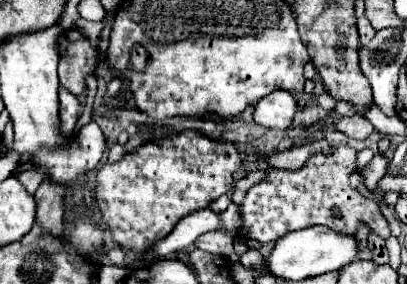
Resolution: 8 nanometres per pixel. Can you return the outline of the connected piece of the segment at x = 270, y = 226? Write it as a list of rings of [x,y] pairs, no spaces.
[[[339,146],[339,148],[333,148],[331,156],[313,154],[301,170],[295,170],[289,174],[287,170],[269,170],[267,180],[249,188],[241,204],[243,238],[271,242],[271,240],[279,240],[287,232],[303,230],[315,224],[329,226],[331,230],[337,230],[337,232],[357,234],[359,222],[369,224],[371,232],[379,234],[381,238],[389,238],[391,232],[379,206],[367,196],[363,196],[359,190],[349,186],[347,170],[353,170],[353,172],[357,170],[355,156],[357,152],[353,148]]]

